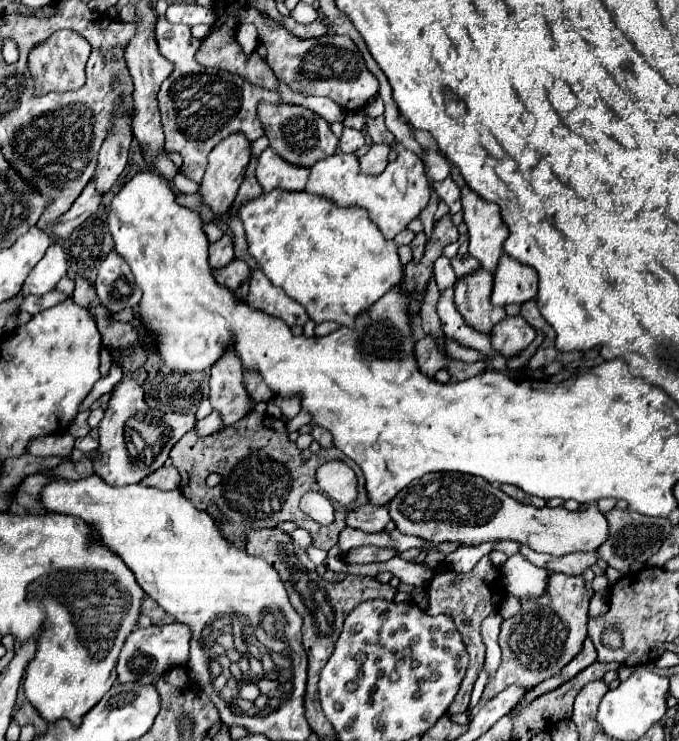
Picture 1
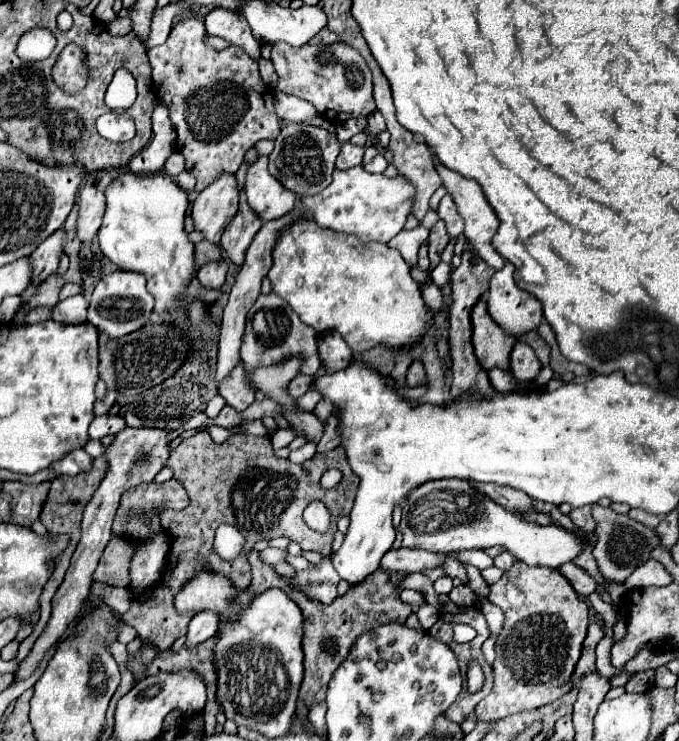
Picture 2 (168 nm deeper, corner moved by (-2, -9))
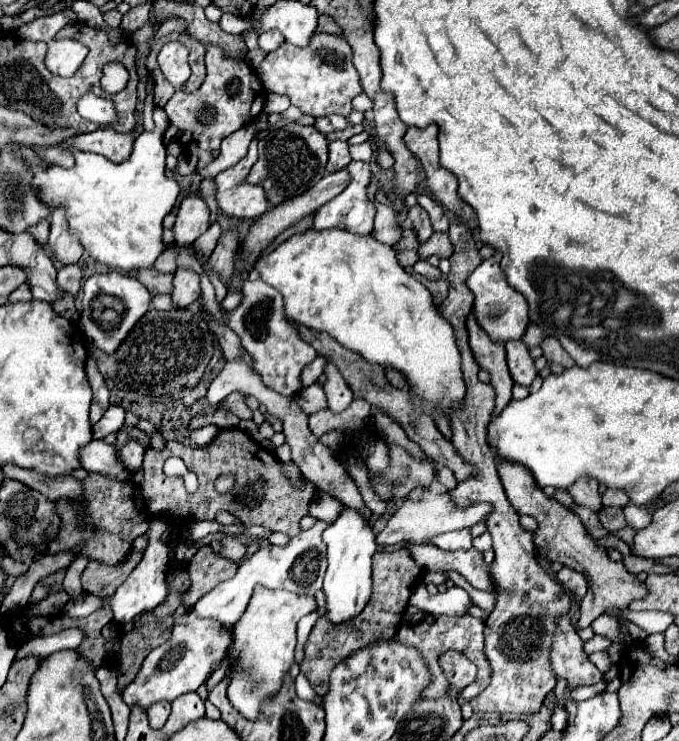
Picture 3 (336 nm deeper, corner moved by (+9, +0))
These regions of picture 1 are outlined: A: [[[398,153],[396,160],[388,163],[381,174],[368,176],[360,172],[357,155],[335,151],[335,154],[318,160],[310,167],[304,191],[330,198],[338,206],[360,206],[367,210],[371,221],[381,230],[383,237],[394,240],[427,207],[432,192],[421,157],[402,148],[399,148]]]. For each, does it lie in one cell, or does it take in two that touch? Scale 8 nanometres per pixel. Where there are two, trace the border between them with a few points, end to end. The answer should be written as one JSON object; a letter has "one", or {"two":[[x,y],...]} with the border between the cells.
{"A":"one"}

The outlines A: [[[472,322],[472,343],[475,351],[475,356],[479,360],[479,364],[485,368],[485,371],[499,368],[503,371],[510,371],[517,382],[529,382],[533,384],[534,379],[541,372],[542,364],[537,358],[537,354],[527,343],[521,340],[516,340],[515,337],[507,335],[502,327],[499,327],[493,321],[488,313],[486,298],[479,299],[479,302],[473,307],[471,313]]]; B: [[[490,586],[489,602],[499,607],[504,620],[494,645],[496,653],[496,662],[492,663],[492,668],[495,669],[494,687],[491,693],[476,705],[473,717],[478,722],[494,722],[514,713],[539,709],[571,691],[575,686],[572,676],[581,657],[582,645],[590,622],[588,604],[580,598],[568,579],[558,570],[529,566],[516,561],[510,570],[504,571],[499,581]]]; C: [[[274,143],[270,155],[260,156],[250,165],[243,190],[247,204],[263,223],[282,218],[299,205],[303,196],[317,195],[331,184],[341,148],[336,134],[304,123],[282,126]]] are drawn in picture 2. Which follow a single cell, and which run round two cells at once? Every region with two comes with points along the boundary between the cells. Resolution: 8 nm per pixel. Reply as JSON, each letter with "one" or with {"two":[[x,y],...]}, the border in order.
{"A":{"two":[[516,340],[510,352],[510,370]]},"B":"one","C":{"two":[[268,156],[267,169],[298,200]]}}

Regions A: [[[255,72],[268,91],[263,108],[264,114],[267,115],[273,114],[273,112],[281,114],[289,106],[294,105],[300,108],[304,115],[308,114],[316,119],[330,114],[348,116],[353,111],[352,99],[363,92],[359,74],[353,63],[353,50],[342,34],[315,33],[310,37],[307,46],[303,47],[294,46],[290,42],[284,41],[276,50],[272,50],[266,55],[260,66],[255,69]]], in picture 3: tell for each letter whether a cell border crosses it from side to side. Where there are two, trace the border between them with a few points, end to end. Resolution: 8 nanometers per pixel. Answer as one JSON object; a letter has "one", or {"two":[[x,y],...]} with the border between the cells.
{"A":{"two":[[268,92],[282,93],[292,104]]}}

